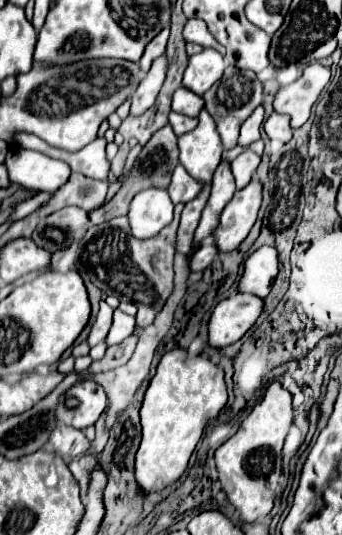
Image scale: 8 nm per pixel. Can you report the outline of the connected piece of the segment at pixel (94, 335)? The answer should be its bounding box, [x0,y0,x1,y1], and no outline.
[87,301,113,347]

